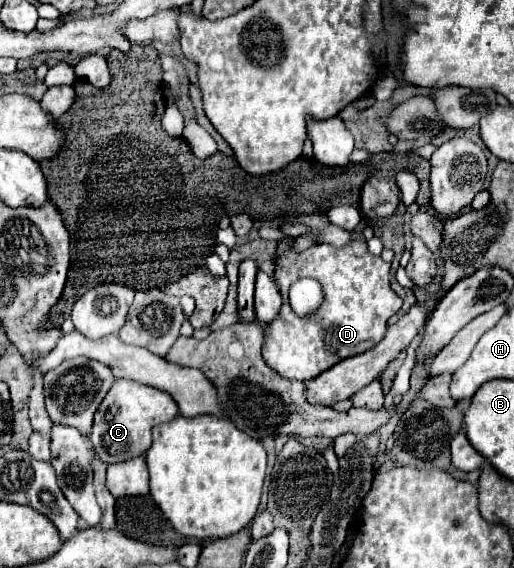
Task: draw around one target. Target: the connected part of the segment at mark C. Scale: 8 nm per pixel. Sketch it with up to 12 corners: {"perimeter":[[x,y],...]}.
{"perimeter":[[115,379],[95,411],[91,443],[105,463],[151,445],[177,403]]}

